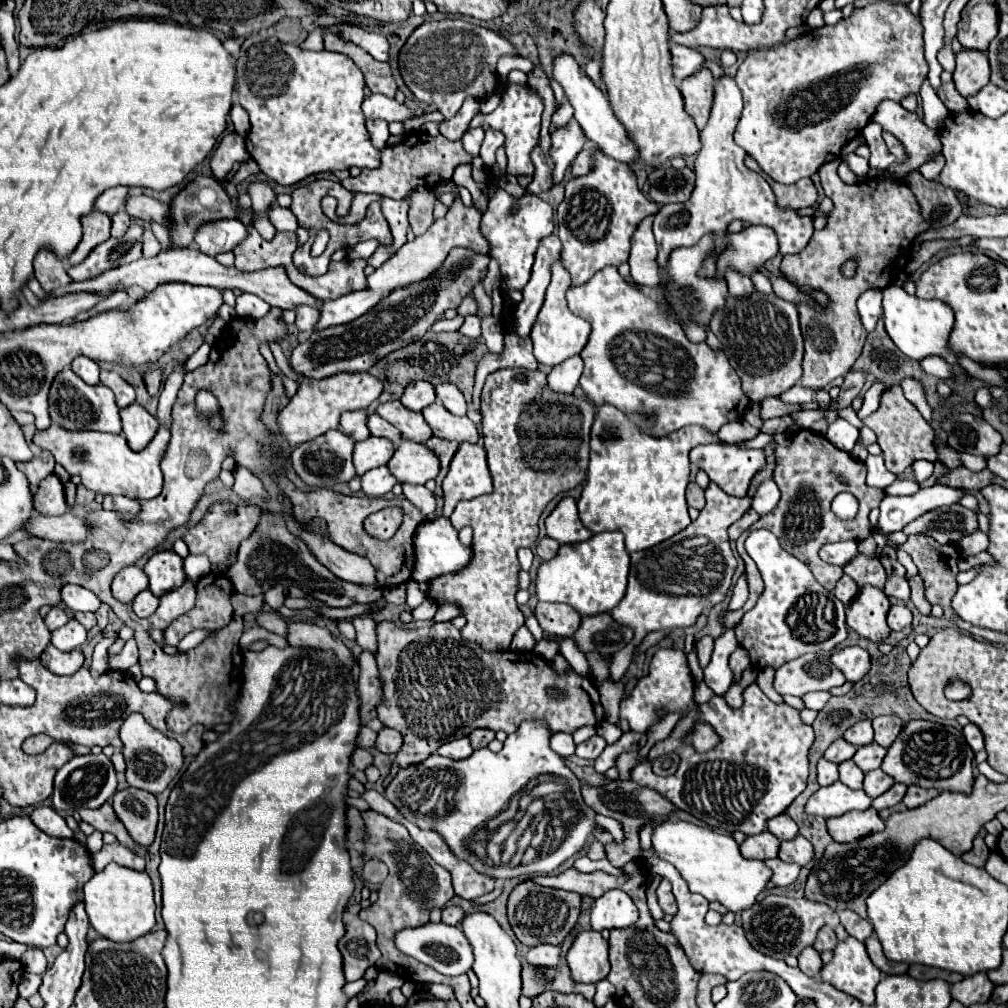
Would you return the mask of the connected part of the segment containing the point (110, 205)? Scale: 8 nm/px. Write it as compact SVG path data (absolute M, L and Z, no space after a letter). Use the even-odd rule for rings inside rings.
M127 186L109 188L109 190L105 190L105 192L97 198L95 208L101 210L101 212L105 212L105 214L115 214L115 212L119 212L121 208L125 208L127 196L129 196L129 188L127 188Z

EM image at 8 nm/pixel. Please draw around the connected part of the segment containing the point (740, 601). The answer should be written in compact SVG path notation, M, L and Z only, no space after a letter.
M745 572L739 576L739 580L735 582L733 590L731 590L731 602L729 602L729 610L739 610L745 602L747 602L747 596L749 596L749 586L747 586L747 580L745 580Z

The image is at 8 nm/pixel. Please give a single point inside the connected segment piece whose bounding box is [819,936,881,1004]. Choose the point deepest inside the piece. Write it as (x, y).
(851, 971)

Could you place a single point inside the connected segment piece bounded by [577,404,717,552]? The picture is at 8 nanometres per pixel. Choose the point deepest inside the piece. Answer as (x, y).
(636, 484)

